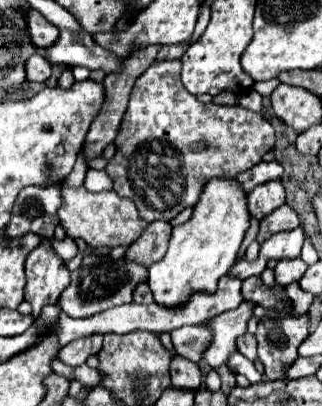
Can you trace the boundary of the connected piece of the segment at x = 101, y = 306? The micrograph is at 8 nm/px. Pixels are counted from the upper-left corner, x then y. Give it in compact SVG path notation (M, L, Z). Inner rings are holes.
M90 253L82 259L82 265L72 271L72 281L60 295L60 307L70 317L92 317L100 311L112 309L116 305L124 305L132 301L132 291L136 285L146 279L146 269L126 261L124 257L112 259L110 255L98 255Z

